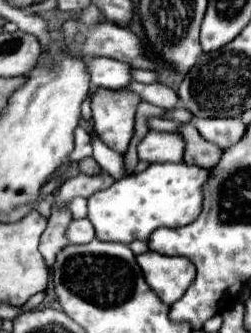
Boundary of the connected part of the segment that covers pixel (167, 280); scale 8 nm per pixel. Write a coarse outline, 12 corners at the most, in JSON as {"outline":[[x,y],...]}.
{"outline":[[146,251],[136,259],[166,305],[196,279],[186,257]]}

